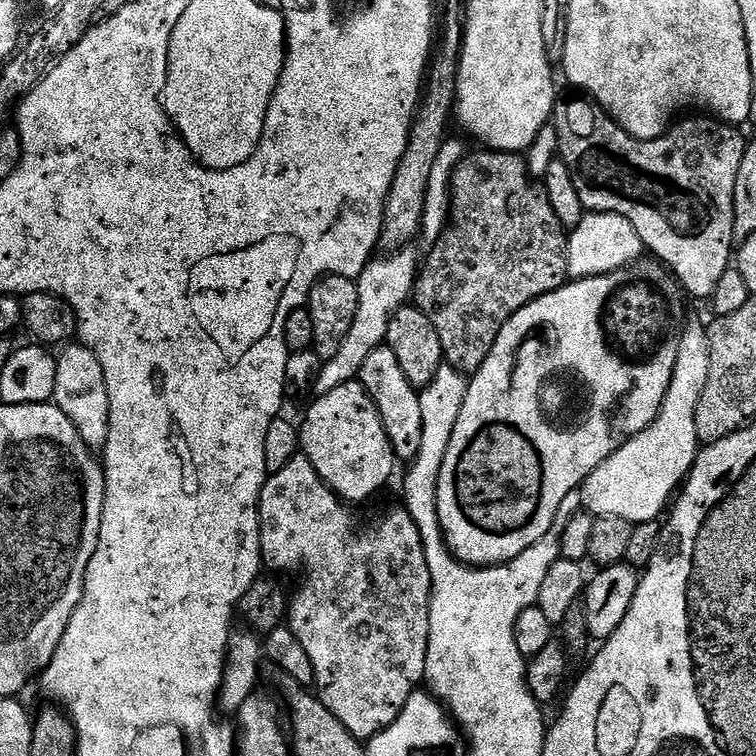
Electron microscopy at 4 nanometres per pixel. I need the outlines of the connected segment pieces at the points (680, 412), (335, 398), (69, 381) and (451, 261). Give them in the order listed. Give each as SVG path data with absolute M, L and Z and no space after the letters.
M689 319L680 334L674 378L658 418L642 434L630 438L630 442L610 454L583 482L582 504L592 516L626 518L634 526L661 519L696 461L696 411L698 398L706 390L706 378L710 378L708 330L705 321Z
M354 379L330 390L330 394L316 396L313 401L304 416L304 425L301 423L298 428L302 455L341 500L370 499L398 467L370 394L366 394L359 379Z
M79 342L69 343L61 352L64 353L56 356L52 400L56 408L74 422L74 430L78 430L88 448L103 449L110 434L110 394L106 390L106 374L98 358L94 358L91 350Z
M476 150L473 154L465 155L464 159L455 165L456 169L452 172L452 213L449 214L448 229L436 240L436 245L428 252L428 257L423 257L422 267L419 269L416 286L414 289L414 304L434 322L434 330L438 330L438 338L442 338L442 350L447 367L464 373L471 378L476 371L486 362L494 342L498 342L498 334L502 334L502 326L518 314L530 302L542 298L551 292L557 292L563 284L569 283L568 274L568 238L569 233L558 222L558 214L554 214L554 206L550 206L548 195L544 193L543 187L534 182L534 177L528 171L527 159L519 152L493 152L491 150Z

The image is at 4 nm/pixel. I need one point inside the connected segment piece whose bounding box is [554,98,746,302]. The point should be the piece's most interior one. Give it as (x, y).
(677, 191)

